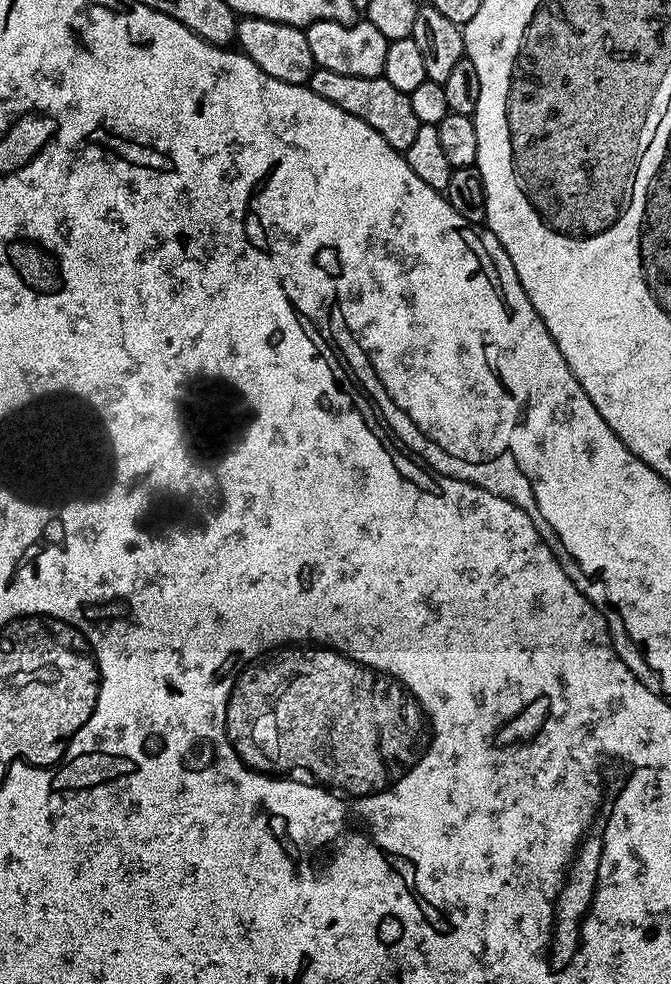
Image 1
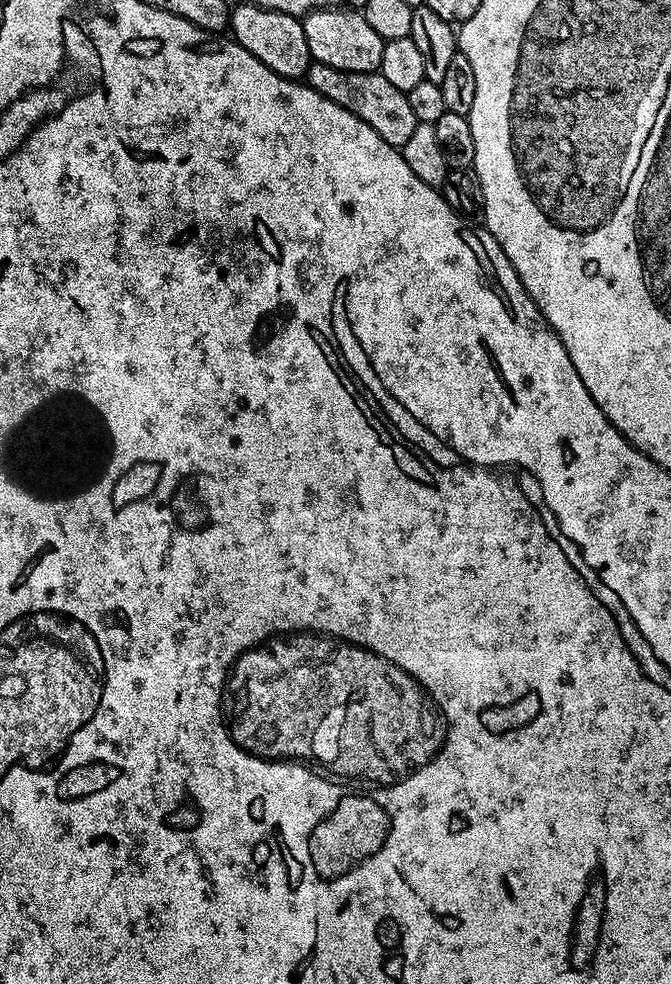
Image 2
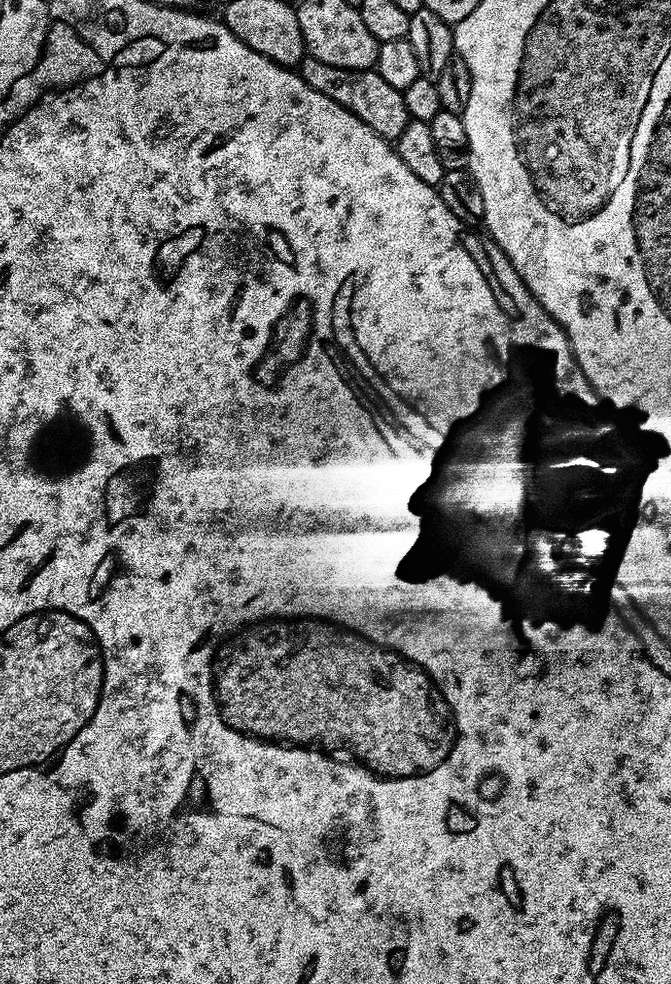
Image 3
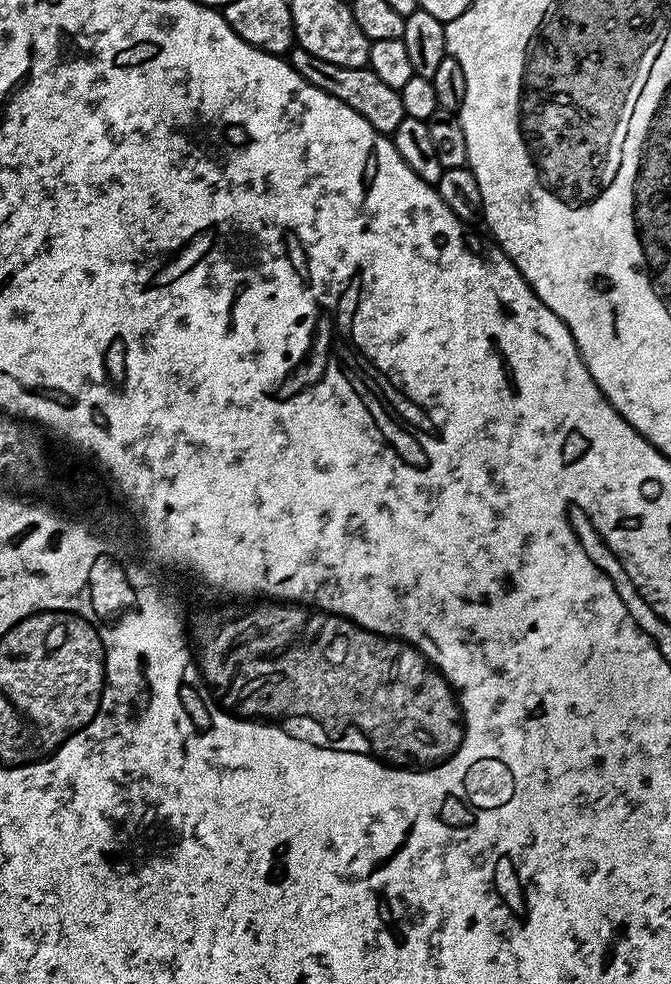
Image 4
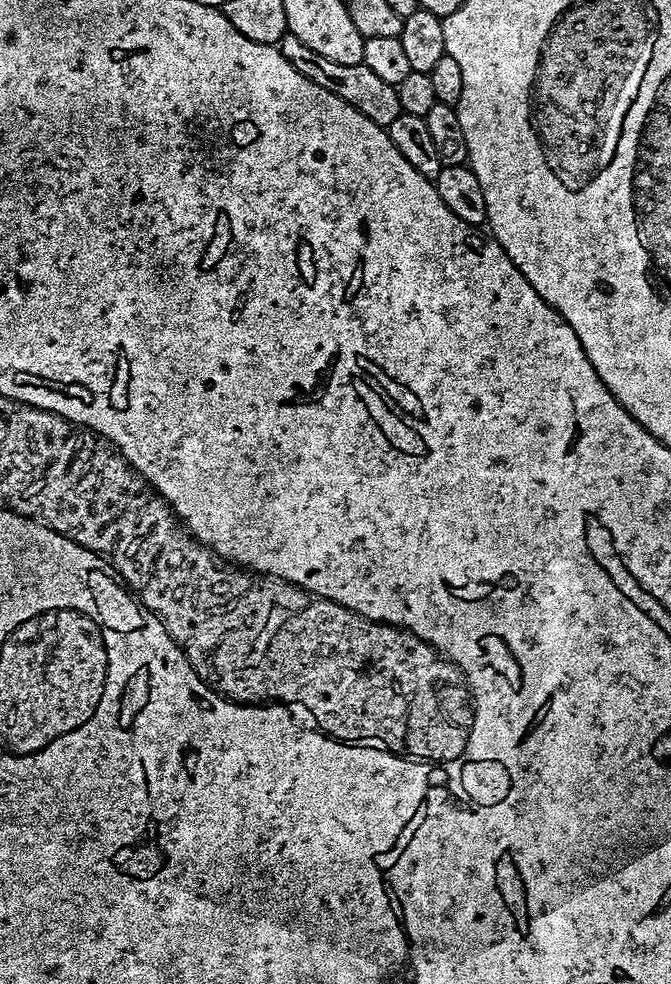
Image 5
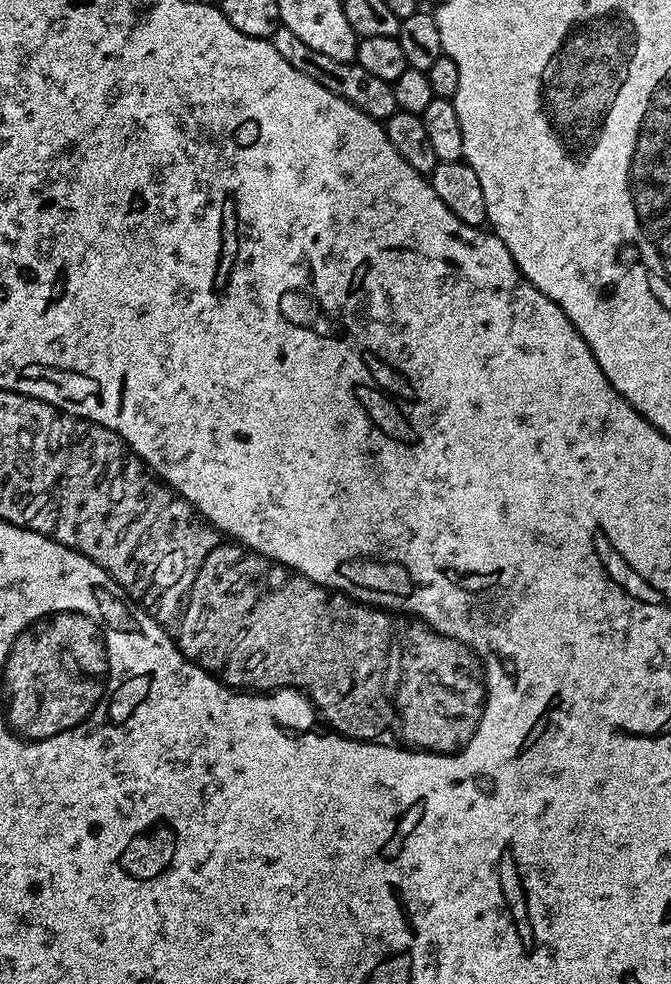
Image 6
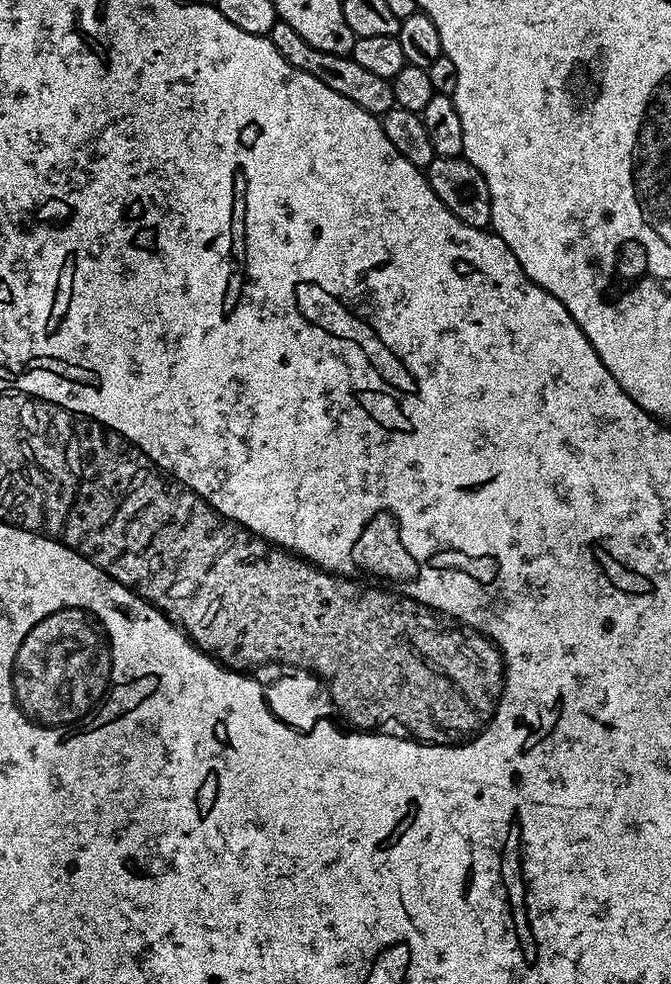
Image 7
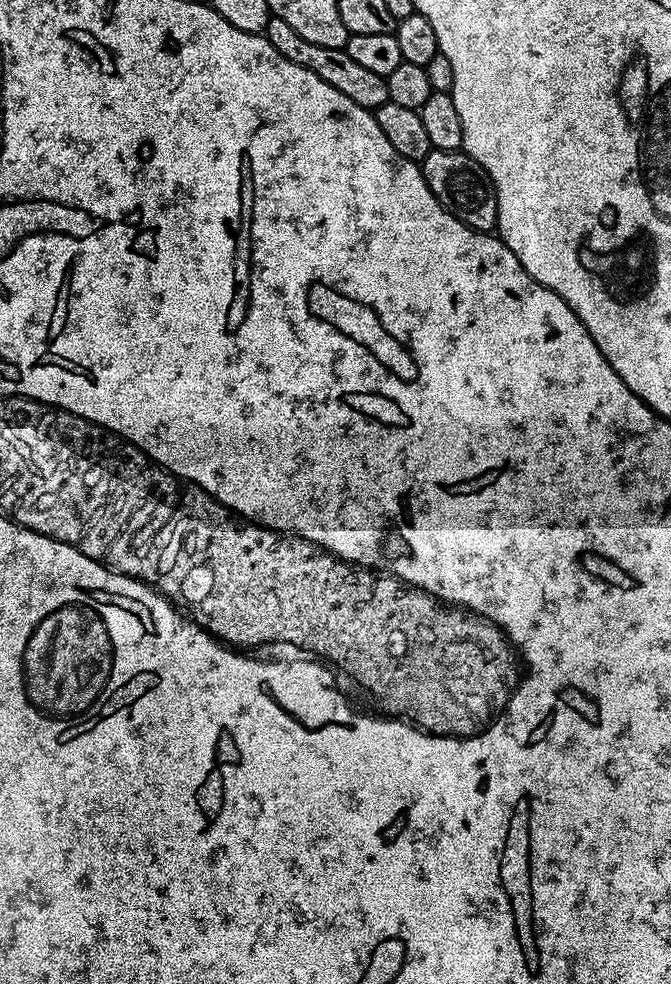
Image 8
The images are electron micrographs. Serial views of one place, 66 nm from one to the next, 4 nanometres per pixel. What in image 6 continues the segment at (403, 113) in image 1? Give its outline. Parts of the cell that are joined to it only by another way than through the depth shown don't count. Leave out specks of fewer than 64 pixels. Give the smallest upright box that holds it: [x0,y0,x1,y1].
[270,26,397,122]

